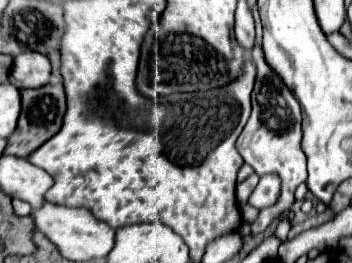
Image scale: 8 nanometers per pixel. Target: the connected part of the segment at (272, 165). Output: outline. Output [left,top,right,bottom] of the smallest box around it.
[236,35,306,233]

